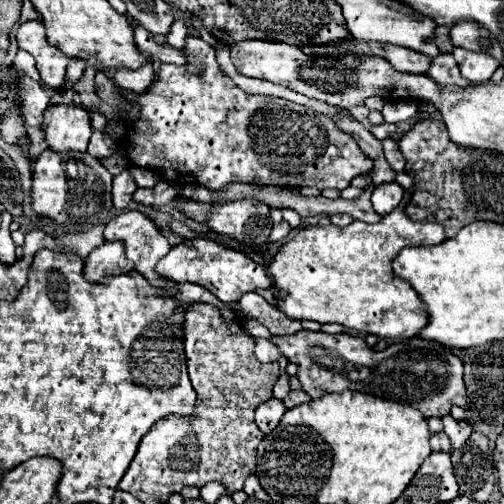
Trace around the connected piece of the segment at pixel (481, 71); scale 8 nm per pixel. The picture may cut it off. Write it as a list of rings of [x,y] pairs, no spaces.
[[[455,48],[453,56],[455,56],[455,62],[461,68],[461,74],[473,84],[487,82],[499,66],[499,62],[495,58],[491,58],[489,54],[467,52],[465,48]]]

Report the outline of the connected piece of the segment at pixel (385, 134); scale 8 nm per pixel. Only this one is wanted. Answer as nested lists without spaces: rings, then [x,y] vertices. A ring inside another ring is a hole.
[[[381,124],[381,126],[371,126],[371,134],[377,138],[377,140],[385,140],[389,138],[393,132],[397,130],[395,124]]]

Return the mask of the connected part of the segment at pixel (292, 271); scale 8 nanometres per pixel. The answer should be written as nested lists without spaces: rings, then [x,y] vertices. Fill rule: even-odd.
[[[396,208],[377,224],[367,224],[355,220],[347,228],[339,226],[307,226],[297,232],[281,250],[267,262],[267,272],[275,280],[275,288],[287,292],[285,296],[277,298],[279,310],[283,310],[289,318],[295,320],[315,320],[321,324],[337,322],[349,330],[375,334],[385,340],[405,340],[419,334],[419,330],[427,324],[427,312],[423,308],[421,298],[417,292],[403,280],[393,276],[391,260],[403,247],[433,246],[445,240],[443,226],[435,222],[415,222],[407,216],[404,209]]]

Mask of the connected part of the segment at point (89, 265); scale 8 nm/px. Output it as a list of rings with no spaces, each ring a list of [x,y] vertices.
[[[105,242],[97,246],[87,258],[85,258],[85,278],[89,282],[99,282],[103,276],[115,276],[133,270],[131,260],[123,254],[123,244],[119,242]]]

